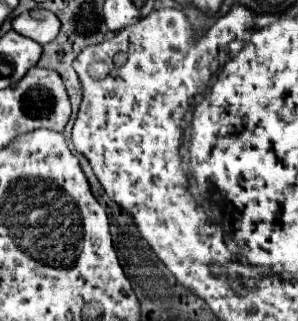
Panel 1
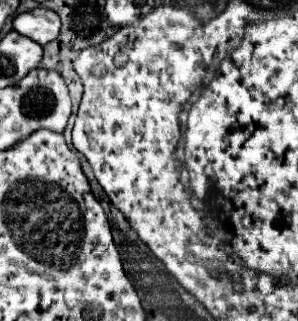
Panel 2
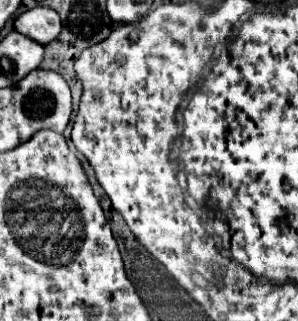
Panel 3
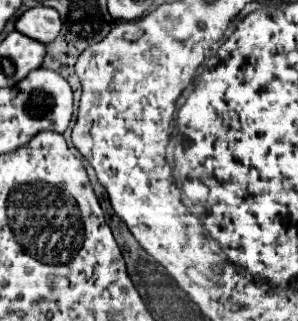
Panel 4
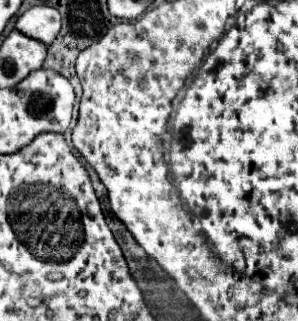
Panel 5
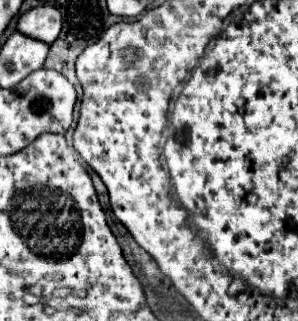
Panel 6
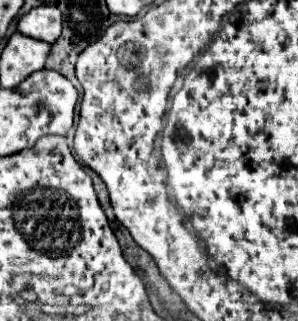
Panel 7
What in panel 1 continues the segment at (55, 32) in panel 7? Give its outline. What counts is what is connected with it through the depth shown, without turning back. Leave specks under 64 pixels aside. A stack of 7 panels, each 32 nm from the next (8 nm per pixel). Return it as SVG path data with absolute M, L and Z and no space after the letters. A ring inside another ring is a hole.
M34 8L30 12L24 12L12 20L12 28L18 34L24 34L38 44L48 44L58 36L60 30L60 20L54 12L44 10L44 8Z

